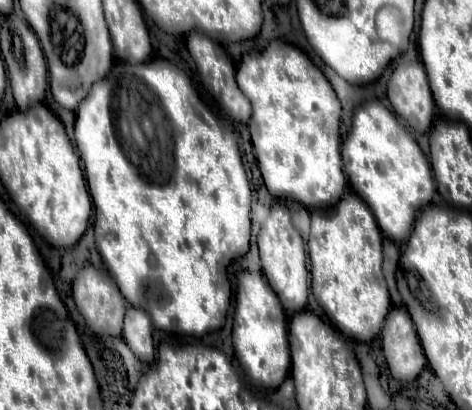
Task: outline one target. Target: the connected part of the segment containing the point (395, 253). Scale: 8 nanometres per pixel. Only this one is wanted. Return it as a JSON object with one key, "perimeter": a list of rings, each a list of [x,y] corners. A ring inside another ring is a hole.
{"perimeter":[[[385,239],[383,241],[383,275],[385,275],[385,281],[387,281],[389,293],[391,293],[391,301],[395,305],[403,305],[401,295],[397,291],[397,281],[395,281],[397,265],[399,265],[399,247],[391,239]]]}

